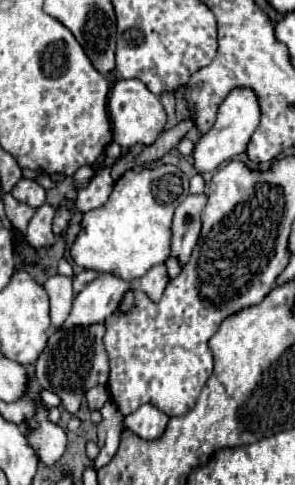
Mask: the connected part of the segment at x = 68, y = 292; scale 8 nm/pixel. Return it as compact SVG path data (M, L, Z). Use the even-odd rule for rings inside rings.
M56 274L50 276L44 282L44 290L50 296L50 318L52 318L52 326L60 328L62 322L68 318L70 314L70 306L74 300L74 290L72 290L72 278Z

